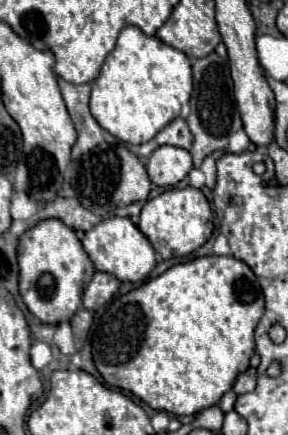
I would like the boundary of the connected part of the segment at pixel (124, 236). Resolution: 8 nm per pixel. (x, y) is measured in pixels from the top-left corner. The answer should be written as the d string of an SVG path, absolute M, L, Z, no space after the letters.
M121 216L107 218L101 224L93 226L83 238L83 248L91 258L95 270L115 274L115 278L119 278L121 282L143 282L157 264L155 250L151 248L149 240L129 218L121 218Z

